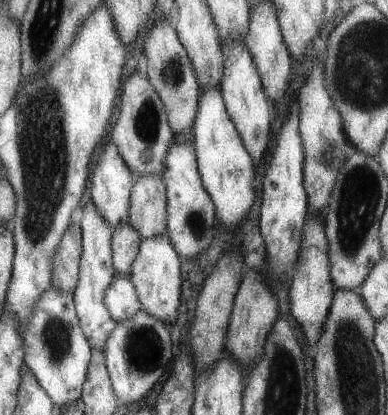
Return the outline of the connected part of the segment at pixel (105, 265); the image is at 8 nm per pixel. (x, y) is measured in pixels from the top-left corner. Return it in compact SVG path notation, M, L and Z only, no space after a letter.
M89 201L84 206L84 214L82 216L81 234L82 234L82 256L79 262L79 279L74 293L74 302L76 303L76 312L78 312L78 320L82 332L86 334L86 340L90 342L92 350L106 350L106 342L110 338L110 334L118 321L115 321L104 302L106 296L106 288L110 286L110 282L114 280L115 268L113 267L111 240L113 230L106 224L106 220L102 218L102 214L98 212L96 204Z

